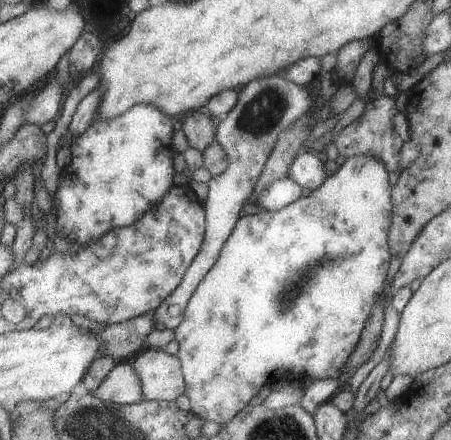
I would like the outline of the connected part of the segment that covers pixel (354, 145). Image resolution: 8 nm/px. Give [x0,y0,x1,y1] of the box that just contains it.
[333,94,404,175]

